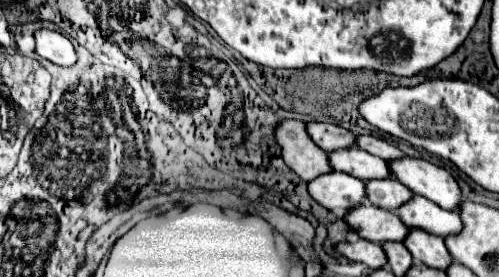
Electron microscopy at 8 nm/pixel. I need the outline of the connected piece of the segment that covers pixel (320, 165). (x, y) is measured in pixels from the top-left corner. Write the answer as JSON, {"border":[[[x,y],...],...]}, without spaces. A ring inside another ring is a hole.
{"border":[[[284,119],[274,129],[276,145],[282,149],[284,163],[304,181],[312,181],[322,173],[330,173],[328,153],[318,149],[314,141],[304,133],[304,123],[296,119]]]}

